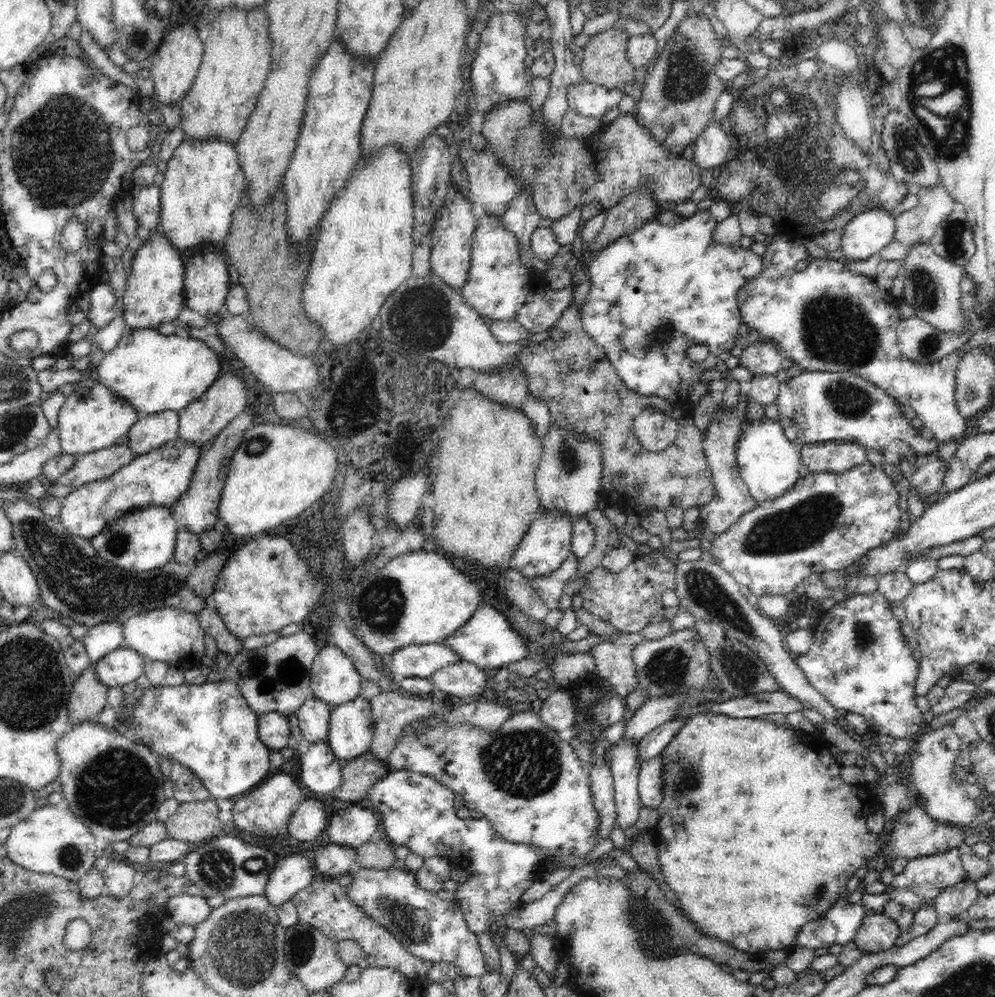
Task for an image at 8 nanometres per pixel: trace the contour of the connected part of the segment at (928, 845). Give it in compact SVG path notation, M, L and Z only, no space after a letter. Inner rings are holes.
M914 799L913 806L898 814L893 823L893 831L888 834L884 854L889 858L916 858L916 856L930 856L936 853L946 852L952 848L957 848L960 843L964 843L964 834L970 830L960 829L958 825L944 825L940 821L934 821L926 811L924 811L921 801Z

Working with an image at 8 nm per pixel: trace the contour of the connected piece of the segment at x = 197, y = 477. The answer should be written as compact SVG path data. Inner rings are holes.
M248 403L247 406L228 423L224 430L203 450L198 459L197 469L192 473L192 480L188 490L177 500L173 510L173 517L180 528L185 527L188 532L199 535L200 532L214 527L218 520L218 505L222 494L227 474L230 470L230 461L238 446L241 445L243 434L248 426L252 426L254 413L253 406Z

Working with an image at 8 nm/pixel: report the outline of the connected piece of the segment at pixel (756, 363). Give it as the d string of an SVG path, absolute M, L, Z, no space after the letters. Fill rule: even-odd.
M755 341L747 343L739 358L739 364L759 374L776 374L781 369L783 355L772 344Z

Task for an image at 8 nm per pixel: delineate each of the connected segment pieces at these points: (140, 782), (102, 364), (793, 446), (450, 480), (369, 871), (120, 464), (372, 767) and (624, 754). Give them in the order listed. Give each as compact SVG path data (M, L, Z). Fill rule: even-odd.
M94 720L74 725L55 744L61 767L55 786L70 802L70 811L77 815L90 832L114 844L128 840L140 832L146 824L156 820L159 807L167 800L164 794L164 775L160 771L160 760L150 747L134 742L114 730L106 730Z
M126 326L118 346L106 352L97 364L97 371L102 384L125 398L141 415L149 415L165 410L181 411L200 398L220 376L220 360L200 339Z
M750 419L737 444L736 461L741 477L757 504L780 498L799 479L801 445L788 439L784 427L775 419Z
M475 388L464 390L460 400L447 413L450 432L438 448L436 475L431 488L435 498L434 532L430 540L425 542L423 550L444 554L450 552L464 564L478 564L484 568L507 566L540 507L535 478L541 464L543 443L534 432L533 422L526 418L522 409L509 406L509 403L493 402L493 399L482 396Z
M362 866L354 874L354 884L348 888L346 900L352 901L352 905L358 905L366 916L372 917L379 925L386 927L390 934L404 946L404 949L416 958L434 963L453 963L462 977L480 978L484 972L487 972L476 933L469 929L465 914L457 901L443 900L438 893L422 890L422 887L417 885L417 878L412 872L404 872L392 867Z
M112 445L75 457L75 463L56 482L51 484L50 495L63 500L73 490L92 481L99 481L121 470L134 460L136 454L128 445Z
M366 752L362 756L348 760L343 765L341 773L342 782L340 783L340 787L331 793L332 796L338 798L338 800L342 800L342 802L358 802L358 800L364 800L364 798L369 796L374 784L382 780L389 773L389 770L386 763L372 756L371 752Z
M619 740L612 747L611 753L611 773L613 774L613 784L615 787L615 802L617 809L617 822L622 830L632 828L639 818L638 812L643 807L638 793L638 773L642 762L639 761L637 746L639 742L636 741L622 741Z

